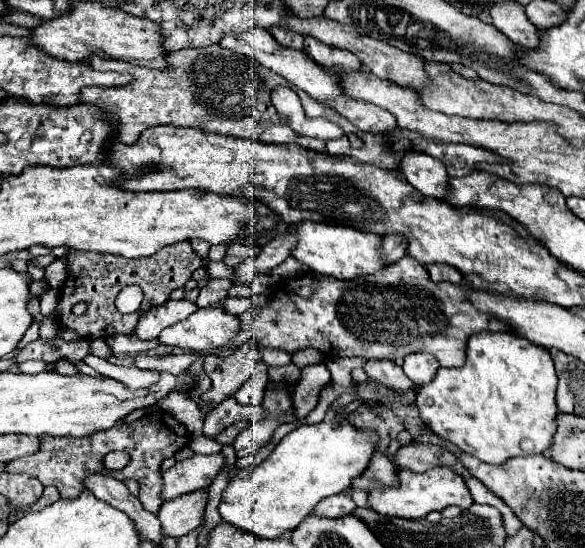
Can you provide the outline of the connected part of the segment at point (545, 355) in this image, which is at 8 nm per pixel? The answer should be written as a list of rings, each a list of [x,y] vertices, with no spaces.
[[[479,333],[467,343],[467,363],[459,369],[439,369],[429,385],[417,393],[417,407],[423,423],[441,439],[453,443],[459,451],[477,457],[483,463],[501,465],[511,457],[543,453],[553,445],[557,431],[555,405],[557,375],[553,359],[545,347],[539,347],[511,333]]]

